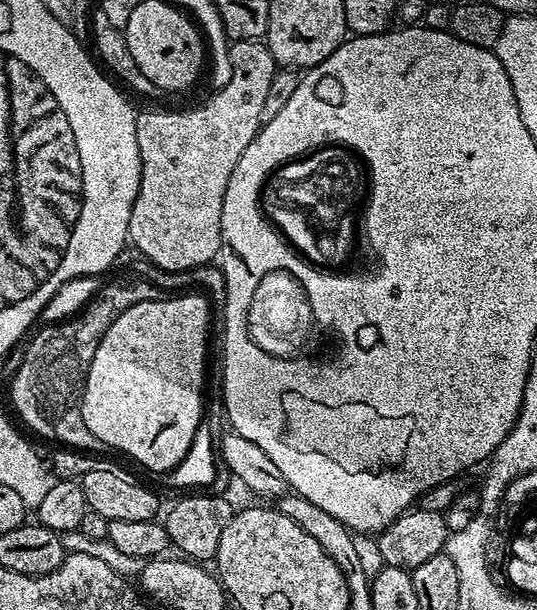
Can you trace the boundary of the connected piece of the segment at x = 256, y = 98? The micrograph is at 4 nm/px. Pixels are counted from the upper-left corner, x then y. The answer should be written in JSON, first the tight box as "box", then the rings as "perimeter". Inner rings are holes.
{"box":[127,40,279,274],"perimeter":[[[235,40],[228,46],[229,81],[202,108],[189,108],[186,112],[145,112],[137,116],[141,185],[131,210],[127,240],[141,251],[138,253],[150,264],[168,272],[185,274],[218,259],[225,191],[243,150],[247,150],[249,143],[263,127],[263,101],[267,99],[271,78],[279,68],[264,43]]]}

